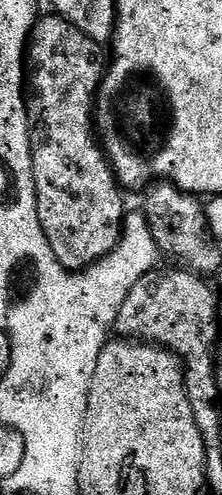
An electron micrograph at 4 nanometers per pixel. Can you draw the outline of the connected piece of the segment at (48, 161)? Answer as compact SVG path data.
M38 20L29 39L27 55L35 55L35 59L27 59L27 79L35 79L35 91L27 91L32 126L29 142L37 192L37 222L43 227L43 235L47 235L47 243L58 263L64 269L80 271L106 257L117 245L127 208L115 170L95 136L95 102L97 90L105 80L107 63L99 63L97 55L61 55L61 31Z

